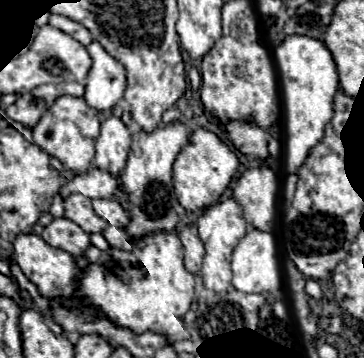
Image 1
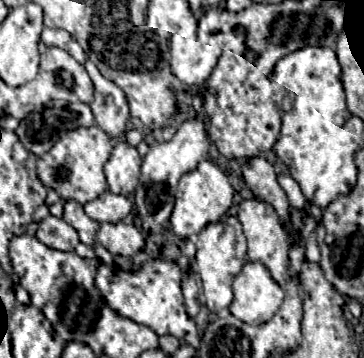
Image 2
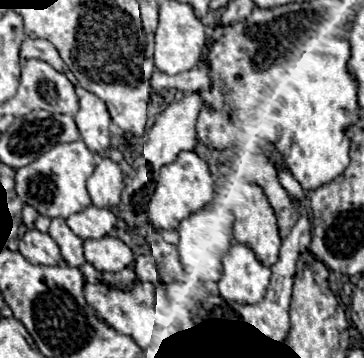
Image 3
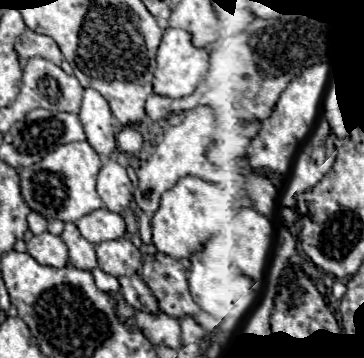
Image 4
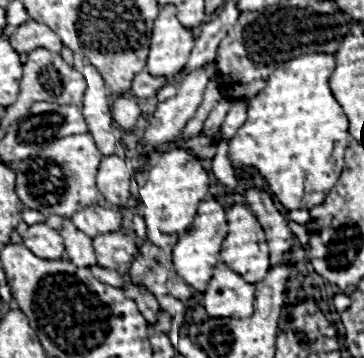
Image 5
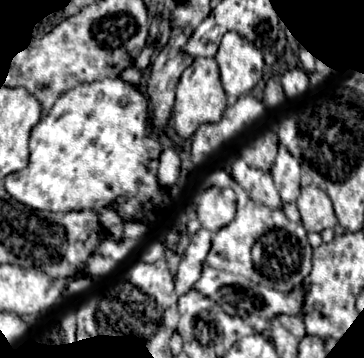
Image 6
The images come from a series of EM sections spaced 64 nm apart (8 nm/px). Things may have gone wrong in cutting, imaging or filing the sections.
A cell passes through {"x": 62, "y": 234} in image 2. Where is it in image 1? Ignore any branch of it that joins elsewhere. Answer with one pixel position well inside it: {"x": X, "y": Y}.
{"x": 62, "y": 234}

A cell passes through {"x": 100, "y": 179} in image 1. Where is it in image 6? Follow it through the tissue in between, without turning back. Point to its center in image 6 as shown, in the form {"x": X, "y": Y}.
{"x": 261, "y": 187}

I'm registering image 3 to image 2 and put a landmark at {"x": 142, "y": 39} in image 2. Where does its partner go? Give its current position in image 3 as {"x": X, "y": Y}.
{"x": 125, "y": 51}

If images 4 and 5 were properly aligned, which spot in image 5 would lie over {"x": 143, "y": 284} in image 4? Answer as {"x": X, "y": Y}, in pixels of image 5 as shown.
{"x": 139, "y": 274}

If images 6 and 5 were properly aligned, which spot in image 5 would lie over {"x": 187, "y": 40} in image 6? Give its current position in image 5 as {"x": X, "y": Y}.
{"x": 279, "y": 287}

